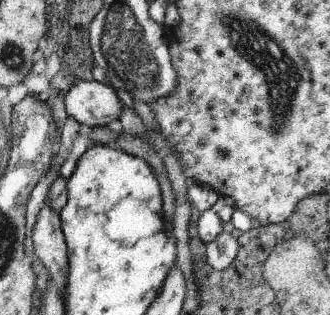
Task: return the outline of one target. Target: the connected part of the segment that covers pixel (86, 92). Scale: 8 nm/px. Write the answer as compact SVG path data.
M70 81L65 96L66 112L80 124L107 126L119 119L124 104L109 85L94 81Z

